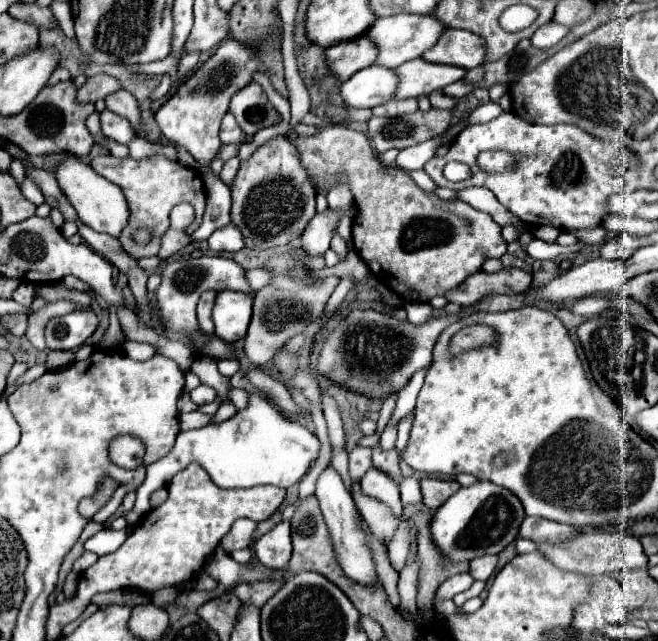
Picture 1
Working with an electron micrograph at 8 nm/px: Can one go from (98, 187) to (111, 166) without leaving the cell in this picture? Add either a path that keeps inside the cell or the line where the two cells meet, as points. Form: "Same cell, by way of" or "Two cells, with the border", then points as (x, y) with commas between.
Two cells, with the border (90, 165), (97, 173), (102, 174), (104, 178), (116, 183), (125, 196), (130, 217), (118, 238)

